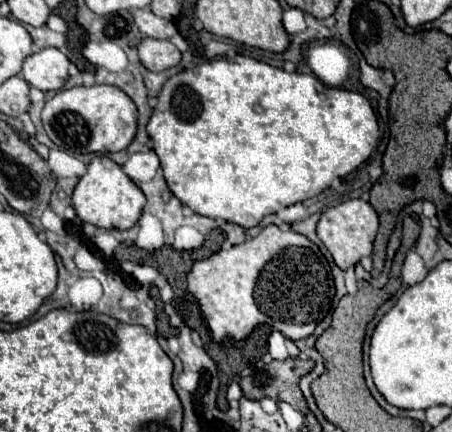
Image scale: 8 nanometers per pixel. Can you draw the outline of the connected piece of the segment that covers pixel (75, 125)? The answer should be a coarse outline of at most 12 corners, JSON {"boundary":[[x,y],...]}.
{"boundary":[[117,86],[59,90],[41,112],[73,154],[121,152],[137,106]]}

